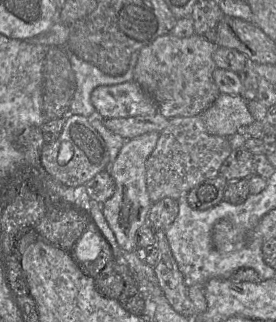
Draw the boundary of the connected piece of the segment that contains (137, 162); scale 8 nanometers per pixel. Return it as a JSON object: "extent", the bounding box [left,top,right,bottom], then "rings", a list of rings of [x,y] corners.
{"extent":[102,131,160,252],"rings":[[[151,131],[126,140],[111,169],[116,189],[113,196],[102,204],[102,210],[123,252],[137,250],[137,231],[148,225],[148,214],[153,203],[147,192],[146,161],[155,149],[159,136],[160,132]]]}

